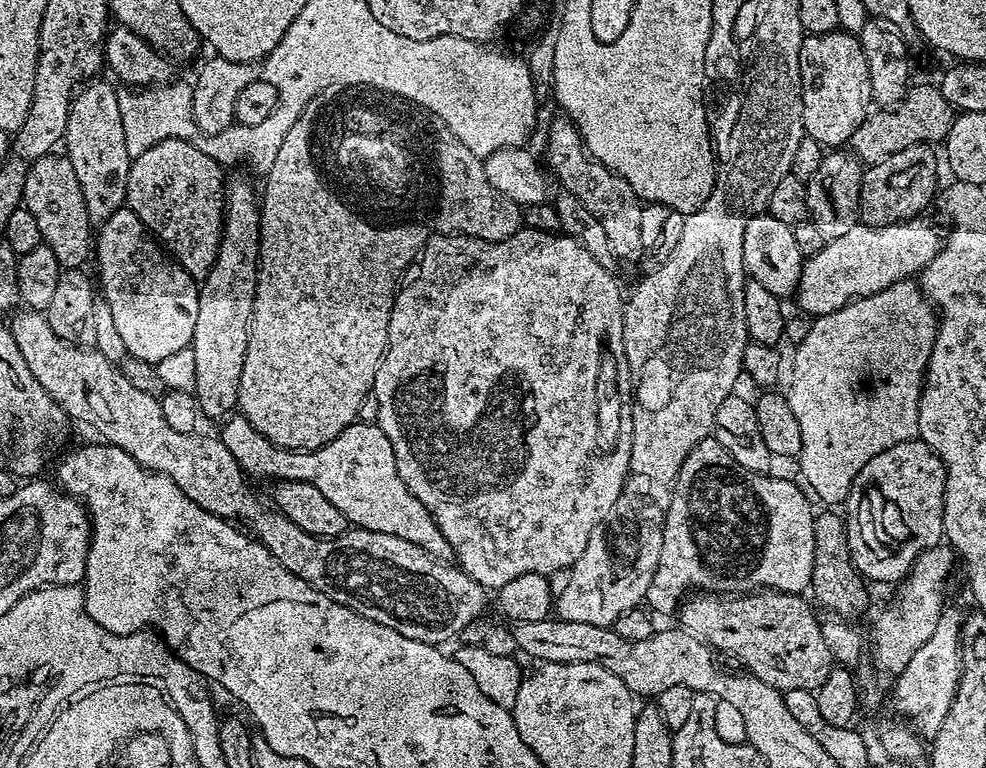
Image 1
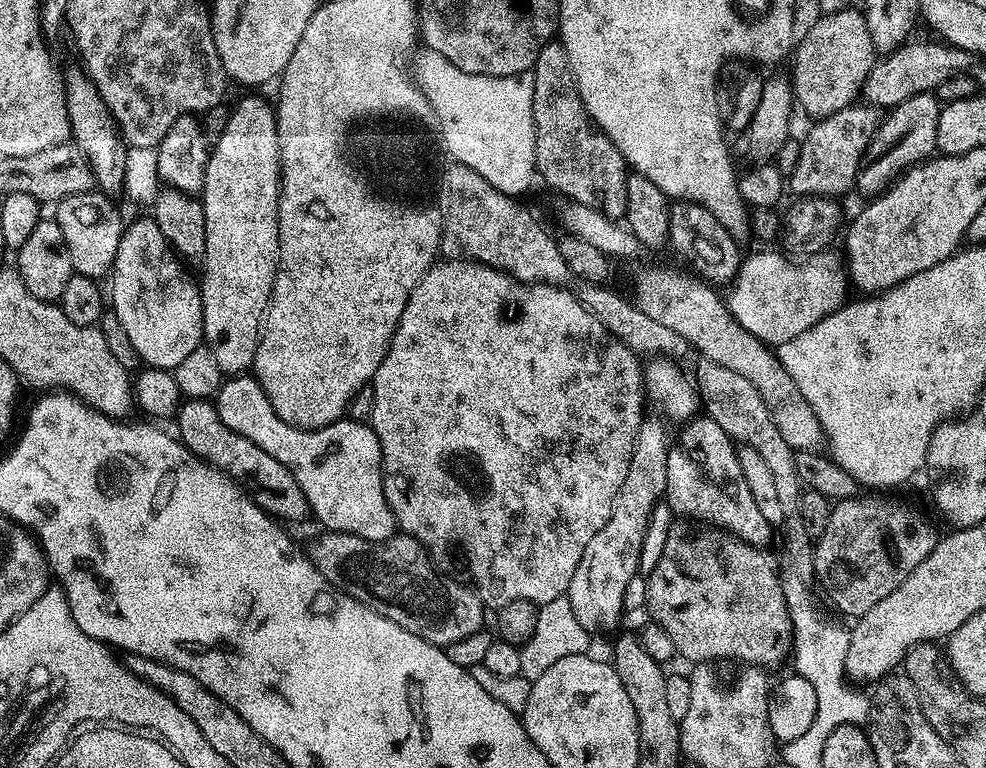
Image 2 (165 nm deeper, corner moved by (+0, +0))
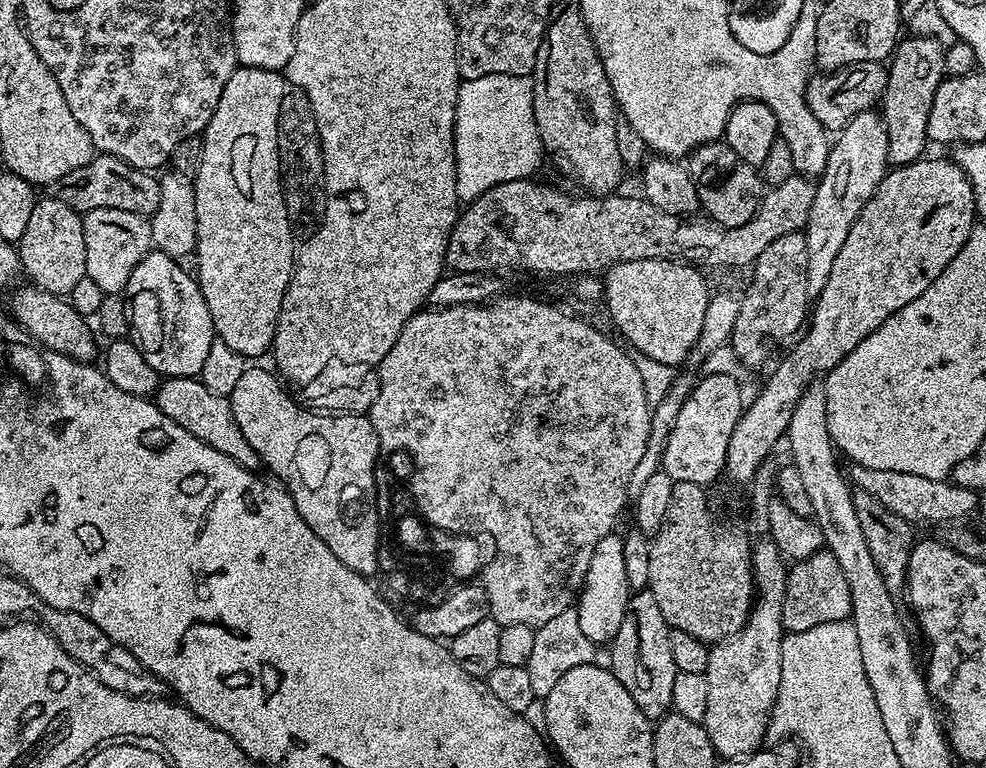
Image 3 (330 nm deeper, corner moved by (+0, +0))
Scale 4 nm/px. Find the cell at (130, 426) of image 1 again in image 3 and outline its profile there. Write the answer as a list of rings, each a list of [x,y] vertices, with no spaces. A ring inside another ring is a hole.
[[[35,286],[20,288],[12,296],[10,315],[25,332],[40,345],[63,356],[72,356],[75,360],[92,362],[97,359],[96,340],[88,329],[89,321],[78,314],[63,296],[56,296]]]

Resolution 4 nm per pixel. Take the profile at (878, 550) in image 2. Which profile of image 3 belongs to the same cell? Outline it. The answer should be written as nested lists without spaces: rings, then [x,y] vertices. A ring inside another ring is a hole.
[[[827,550],[816,552],[810,558],[797,560],[788,569],[788,582],[784,605],[782,606],[782,626],[785,633],[810,630],[830,622],[847,620],[852,614],[850,590],[844,584],[844,575],[836,565],[834,554]]]

